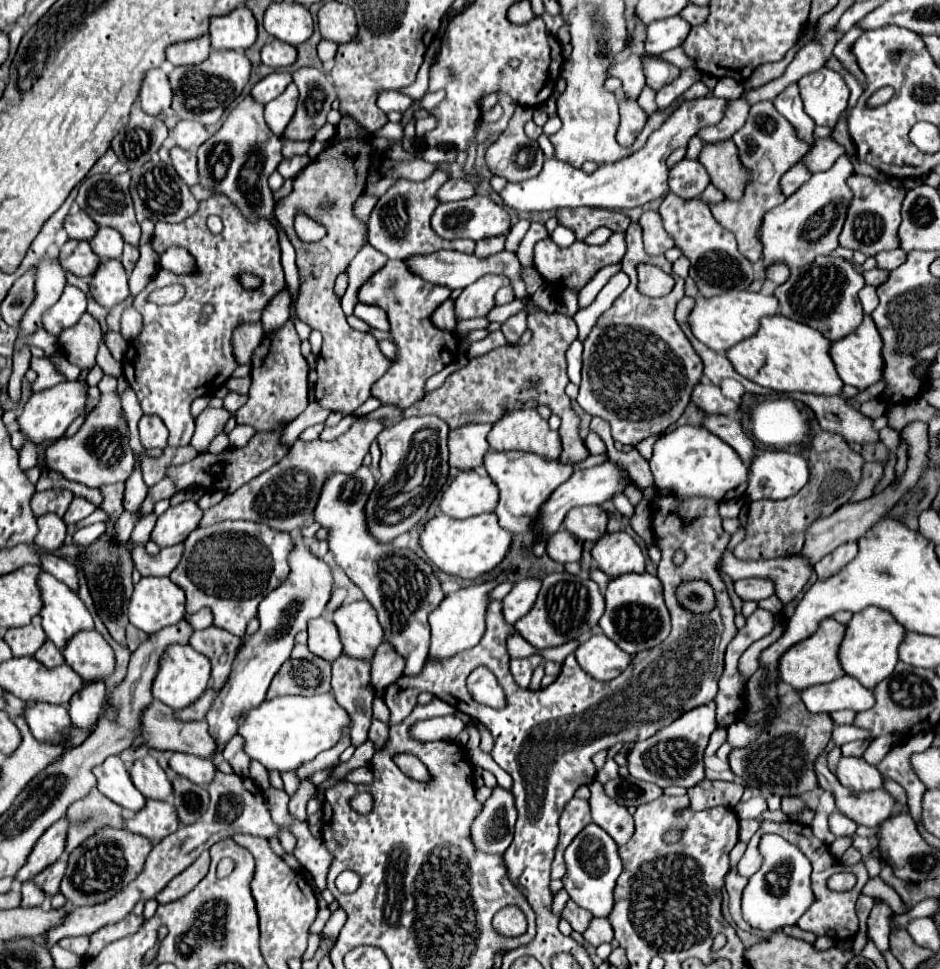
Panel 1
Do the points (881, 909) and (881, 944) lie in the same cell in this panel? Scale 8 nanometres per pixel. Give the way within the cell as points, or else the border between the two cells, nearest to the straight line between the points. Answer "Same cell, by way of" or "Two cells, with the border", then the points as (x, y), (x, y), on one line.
Same cell, by way of (883, 927)

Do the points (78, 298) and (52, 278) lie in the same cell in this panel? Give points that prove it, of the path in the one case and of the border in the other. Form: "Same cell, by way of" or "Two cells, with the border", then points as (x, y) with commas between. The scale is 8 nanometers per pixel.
Two cells, with the border (42, 325), (43, 315), (46, 313), (46, 310), (49, 310), (52, 306), (54, 306), (54, 304), (56, 304), (56, 302), (58, 302), (67, 283)

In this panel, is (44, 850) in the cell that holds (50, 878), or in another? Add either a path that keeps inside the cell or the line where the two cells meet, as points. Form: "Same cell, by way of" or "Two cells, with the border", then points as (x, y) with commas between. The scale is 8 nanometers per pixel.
Two cells, with the border (33, 880), (38, 874), (42, 873), (42, 870), (45, 870), (64, 856)

